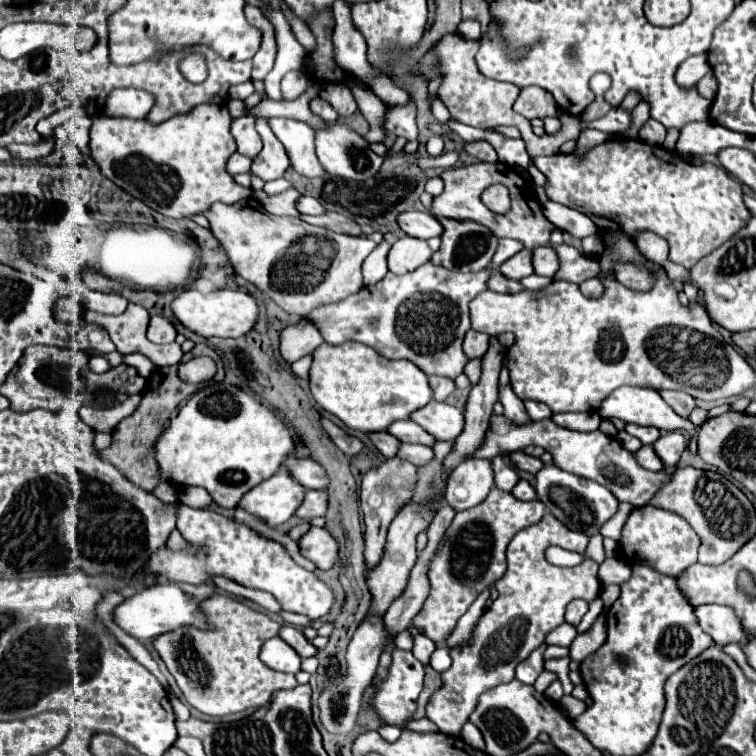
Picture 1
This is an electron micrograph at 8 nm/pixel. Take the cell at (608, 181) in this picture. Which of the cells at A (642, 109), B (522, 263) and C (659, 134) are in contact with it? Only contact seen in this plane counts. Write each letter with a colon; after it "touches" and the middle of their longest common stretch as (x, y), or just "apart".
A: touches (628, 137)
B: apart
C: touches (649, 143)

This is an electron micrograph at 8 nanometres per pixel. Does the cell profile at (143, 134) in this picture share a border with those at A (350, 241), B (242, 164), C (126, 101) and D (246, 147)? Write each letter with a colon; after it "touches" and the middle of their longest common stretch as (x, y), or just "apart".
A: touches (228, 204)
B: touches (225, 166)
C: touches (123, 116)
D: touches (232, 135)

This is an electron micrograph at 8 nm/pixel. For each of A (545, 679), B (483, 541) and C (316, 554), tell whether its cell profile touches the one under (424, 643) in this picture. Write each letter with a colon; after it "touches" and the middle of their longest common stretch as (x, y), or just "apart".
A: apart
B: touches (424, 633)
C: apart

